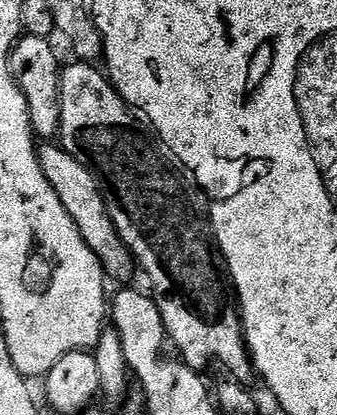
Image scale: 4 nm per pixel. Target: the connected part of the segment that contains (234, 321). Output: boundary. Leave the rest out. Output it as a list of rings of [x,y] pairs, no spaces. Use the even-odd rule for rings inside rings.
[[[77,60],[71,63],[71,66],[63,65],[60,70],[62,91],[58,138],[61,148],[86,166],[104,191],[107,211],[114,222],[115,231],[133,254],[141,273],[143,270],[150,277],[149,289],[158,305],[169,341],[172,346],[174,342],[175,348],[182,353],[179,354],[181,361],[191,370],[199,372],[206,372],[215,362],[230,373],[227,375],[233,381],[248,383],[250,377],[255,377],[256,371],[250,352],[246,349],[246,335],[242,329],[238,295],[234,292],[234,283],[224,273],[216,257],[216,250],[203,215],[201,218],[194,211],[194,202],[186,191],[186,182],[178,175],[179,167],[169,150],[147,129],[143,119],[118,95],[109,77],[101,69],[97,70],[97,65]]]

